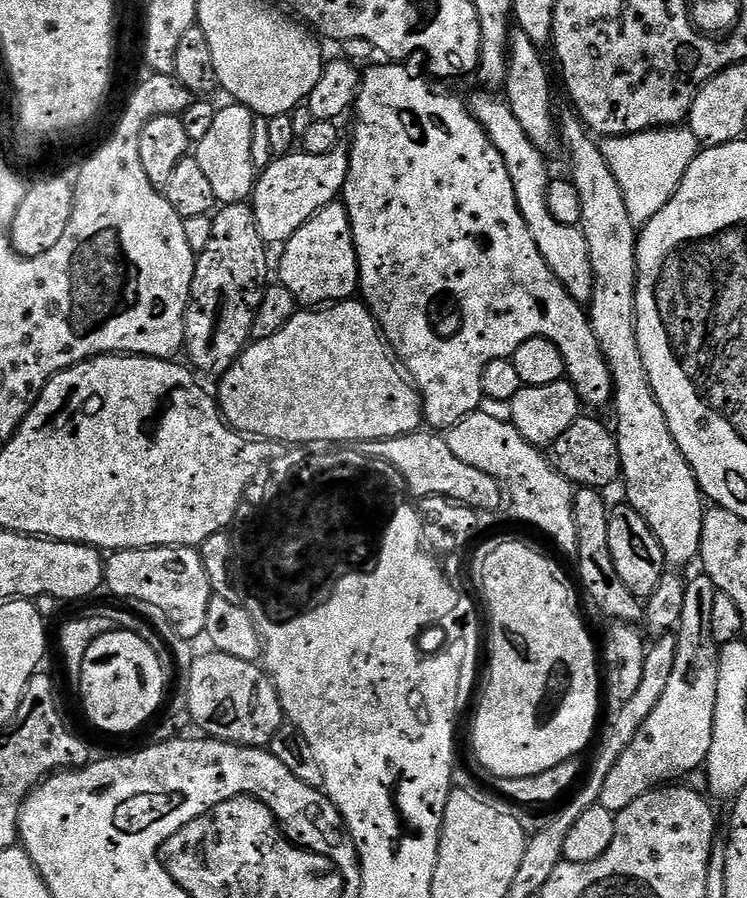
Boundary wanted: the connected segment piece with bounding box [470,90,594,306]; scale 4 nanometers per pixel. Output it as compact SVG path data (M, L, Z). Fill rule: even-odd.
M479 91L470 99L472 116L488 131L488 137L498 146L498 152L502 154L506 168L510 170L518 208L530 234L536 239L542 258L546 258L550 270L560 279L565 290L580 305L587 305L594 294L594 266L590 266L590 246L586 246L586 238L577 225L558 222L558 218L550 214L550 206L546 204L550 179L549 161L526 136L526 130L522 130L522 122L514 118L514 110L510 110L507 99L495 100L491 91Z

